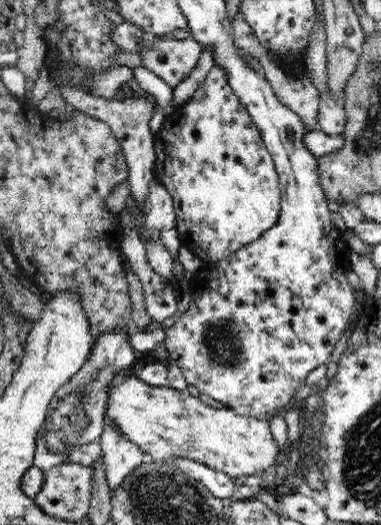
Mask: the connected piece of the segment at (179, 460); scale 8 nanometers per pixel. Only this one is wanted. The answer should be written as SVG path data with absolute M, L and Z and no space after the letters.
M173 457L171 464L179 467L189 478L206 485L213 496L223 499L236 495L235 481L225 473L213 470L199 461L189 460L187 457Z

